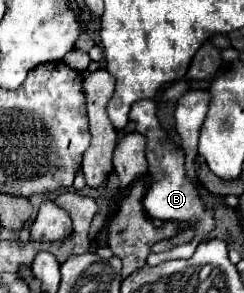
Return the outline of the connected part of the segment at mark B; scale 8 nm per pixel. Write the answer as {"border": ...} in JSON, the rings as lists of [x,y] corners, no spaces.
{"border":[[[155,99],[137,101],[131,107],[129,119],[135,123],[135,131],[145,135],[145,139],[147,139],[145,155],[147,155],[149,181],[147,181],[147,191],[145,191],[145,197],[142,200],[145,212],[151,218],[161,221],[175,220],[178,223],[184,223],[185,226],[190,226],[190,228],[195,227],[197,230],[189,243],[175,245],[161,253],[151,253],[147,259],[147,265],[159,265],[159,263],[171,261],[171,259],[189,259],[195,253],[197,245],[213,231],[213,227],[215,227],[213,211],[203,205],[195,181],[191,181],[185,173],[185,151],[175,147],[175,143],[167,143],[169,135],[161,129],[159,119],[157,119],[157,101]]]}

